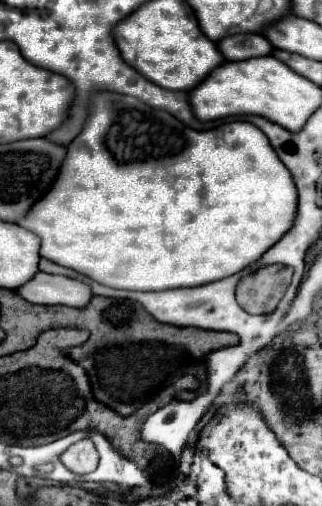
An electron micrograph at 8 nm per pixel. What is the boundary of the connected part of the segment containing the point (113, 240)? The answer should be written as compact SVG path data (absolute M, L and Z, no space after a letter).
M97 92L91 102L91 116L83 132L67 146L67 158L61 166L61 172L53 188L43 196L21 220L19 224L27 230L33 230L41 238L41 256L49 258L65 268L77 270L79 274L89 276L91 280L121 290L169 290L169 288L193 288L209 282L223 280L241 272L245 266L257 262L281 234L293 226L293 216L297 214L297 188L289 170L277 160L275 150L271 148L267 136L249 122L229 122L213 130L193 130L181 124L177 118L163 110L153 110L147 104L131 96L121 96L113 92Z

